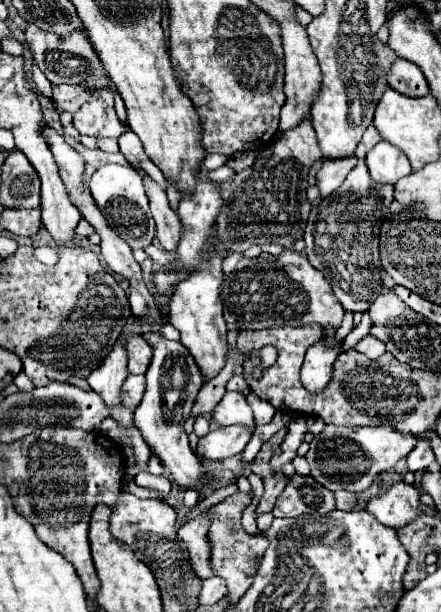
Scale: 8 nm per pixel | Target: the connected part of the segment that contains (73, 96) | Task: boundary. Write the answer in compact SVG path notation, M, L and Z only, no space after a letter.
M53 85L53 99L59 113L73 113L73 125L81 135L119 137L127 131L127 127L117 119L111 89L89 93L79 85Z

